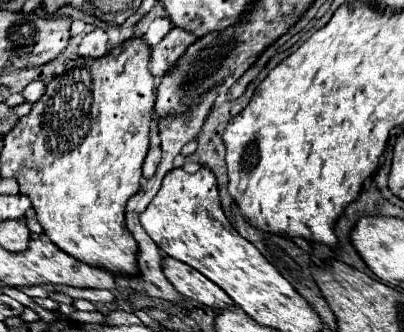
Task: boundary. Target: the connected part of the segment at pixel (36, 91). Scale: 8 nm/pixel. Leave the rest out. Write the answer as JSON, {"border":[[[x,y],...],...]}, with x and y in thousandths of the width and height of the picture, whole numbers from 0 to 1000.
{"border":[[[84,241],[84,247],[74,247],[74,253],[59,265],[54,283],[64,289],[69,307],[94,307],[99,289],[109,283],[109,271],[114,271],[114,253],[109,253],[104,241]]]}

